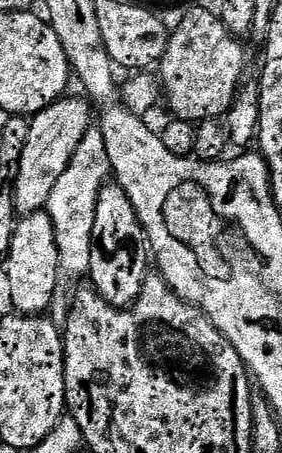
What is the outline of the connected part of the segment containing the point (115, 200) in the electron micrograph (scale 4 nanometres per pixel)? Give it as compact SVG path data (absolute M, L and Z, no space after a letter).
M116 182L103 185L98 193L92 222L92 244L89 256L88 276L95 293L107 303L121 308L130 307L142 293L146 279L148 241L146 233L131 203L130 197Z

